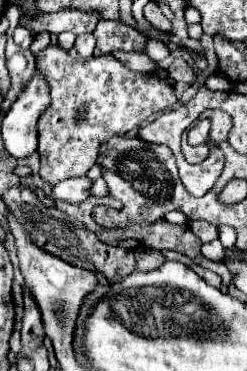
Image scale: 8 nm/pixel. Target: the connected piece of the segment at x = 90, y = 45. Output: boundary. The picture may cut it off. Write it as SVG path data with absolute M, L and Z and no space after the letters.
M79 35L77 37L77 43L75 43L75 49L77 53L87 59L93 55L93 49L95 49L95 37L93 35Z

